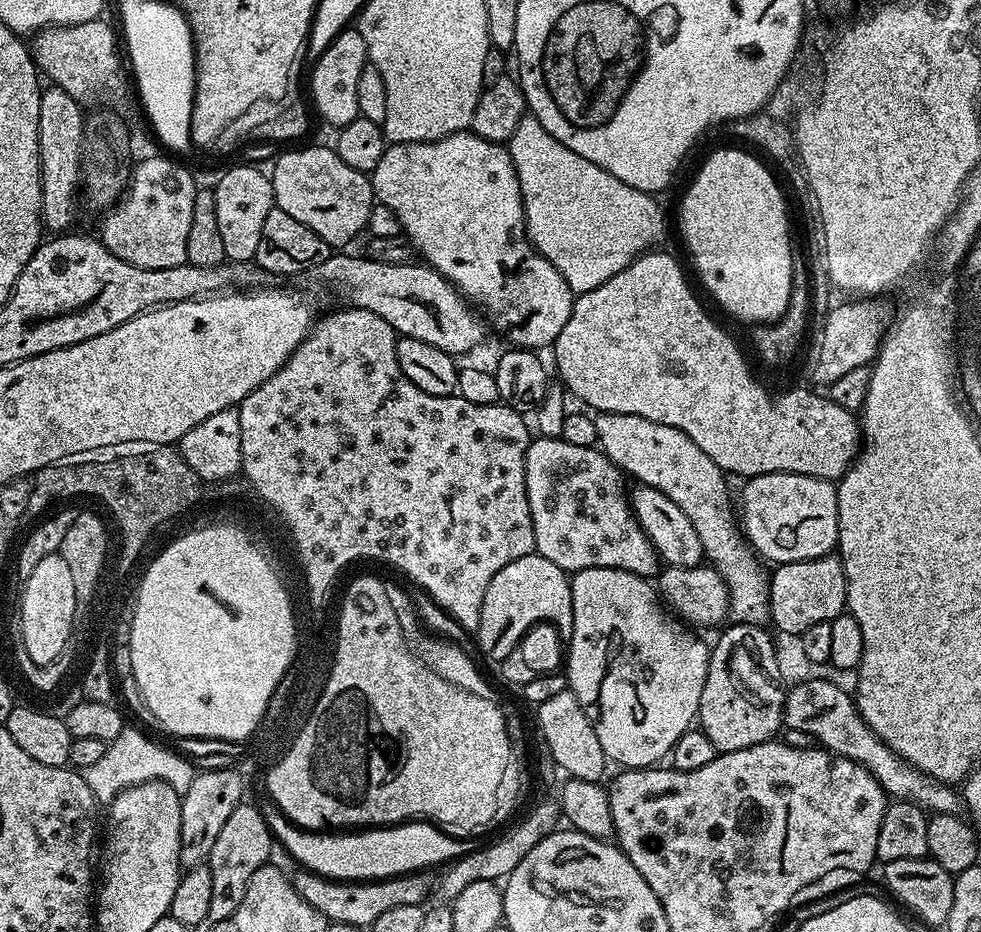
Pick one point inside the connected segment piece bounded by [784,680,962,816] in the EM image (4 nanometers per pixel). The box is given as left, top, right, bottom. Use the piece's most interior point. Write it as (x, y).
(819, 708)

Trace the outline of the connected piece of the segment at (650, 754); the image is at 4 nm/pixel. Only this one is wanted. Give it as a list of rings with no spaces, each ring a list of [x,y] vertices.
[[[587,568],[575,573],[571,577],[572,605],[574,606],[574,622],[572,623],[572,645],[566,657],[566,684],[578,698],[580,705],[584,707],[587,716],[594,717],[598,742],[602,742],[602,750],[613,765],[621,764],[624,770],[634,768],[650,768],[661,763],[660,760],[669,755],[673,746],[693,727],[694,721],[700,715],[700,703],[702,702],[702,686],[706,686],[706,674],[708,673],[709,645],[699,640],[697,633],[689,625],[681,622],[671,611],[666,610],[657,589],[651,579],[632,574],[626,570],[617,568]]]

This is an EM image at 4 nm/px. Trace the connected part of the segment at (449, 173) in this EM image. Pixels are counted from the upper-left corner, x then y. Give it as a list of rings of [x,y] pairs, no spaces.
[[[471,130],[455,132],[441,140],[431,140],[430,142],[410,142],[409,144],[388,144],[382,154],[382,162],[370,174],[372,190],[375,199],[379,203],[390,206],[390,210],[396,212],[396,217],[400,219],[400,227],[406,233],[408,239],[412,241],[415,251],[422,257],[423,263],[429,268],[435,268],[441,272],[453,286],[460,289],[461,293],[469,301],[475,302],[481,309],[488,311],[487,319],[497,324],[502,331],[508,335],[508,344],[517,348],[530,348],[533,350],[544,350],[544,347],[555,345],[558,334],[562,334],[562,326],[572,313],[572,302],[574,294],[558,274],[558,270],[547,260],[541,252],[537,252],[532,241],[528,239],[528,225],[524,222],[524,203],[522,202],[522,190],[514,162],[510,158],[507,147],[504,144],[495,144],[486,138],[476,135]]]

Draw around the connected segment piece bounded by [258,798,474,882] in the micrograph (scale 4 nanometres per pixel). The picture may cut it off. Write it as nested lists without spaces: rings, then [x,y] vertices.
[[[271,798],[259,801],[258,807],[273,837],[288,847],[289,854],[300,866],[334,880],[359,882],[382,880],[385,876],[403,876],[406,872],[428,870],[431,864],[451,862],[465,852],[471,852],[474,847],[471,839],[457,838],[427,822],[405,822],[395,826],[380,826],[375,830],[356,830],[351,834],[325,834],[293,824]]]

